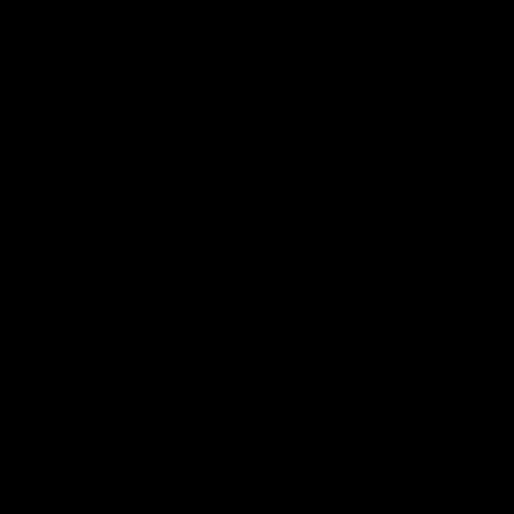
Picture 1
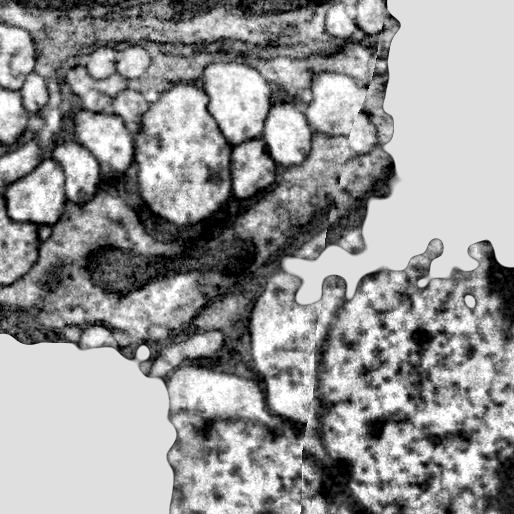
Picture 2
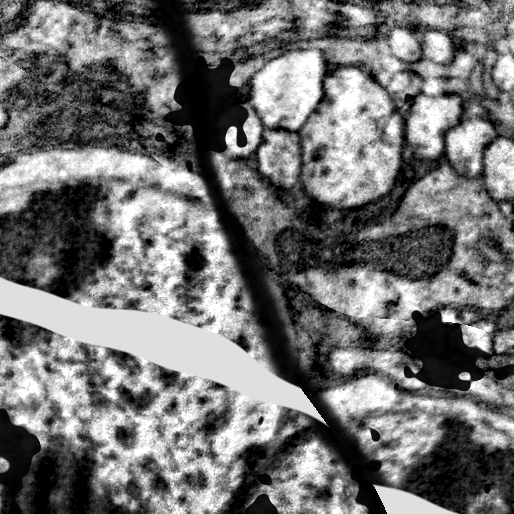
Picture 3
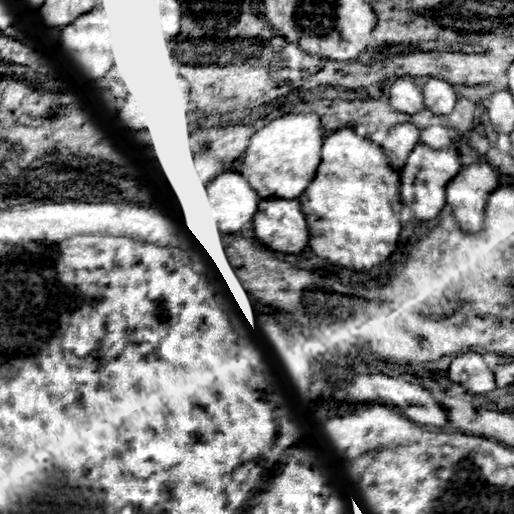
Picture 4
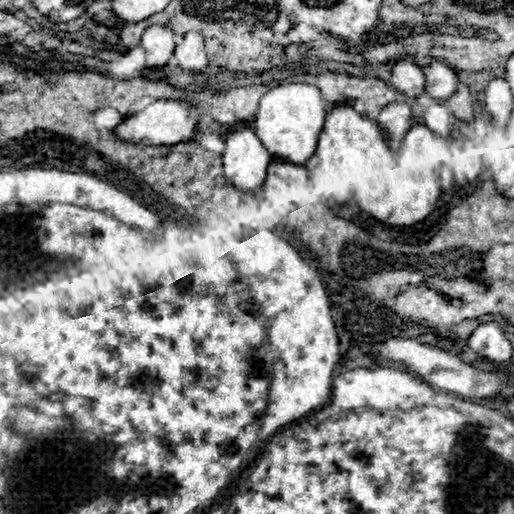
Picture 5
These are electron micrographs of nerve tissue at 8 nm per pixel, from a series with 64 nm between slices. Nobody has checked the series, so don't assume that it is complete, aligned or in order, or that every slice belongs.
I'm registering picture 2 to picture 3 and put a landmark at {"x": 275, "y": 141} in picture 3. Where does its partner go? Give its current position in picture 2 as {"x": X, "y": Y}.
{"x": 254, "y": 156}

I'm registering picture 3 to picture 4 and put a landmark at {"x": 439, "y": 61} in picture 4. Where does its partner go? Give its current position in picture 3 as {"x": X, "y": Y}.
{"x": 444, "y": 18}

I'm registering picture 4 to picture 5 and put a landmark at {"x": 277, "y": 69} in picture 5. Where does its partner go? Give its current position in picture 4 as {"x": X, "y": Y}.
{"x": 270, "y": 106}

